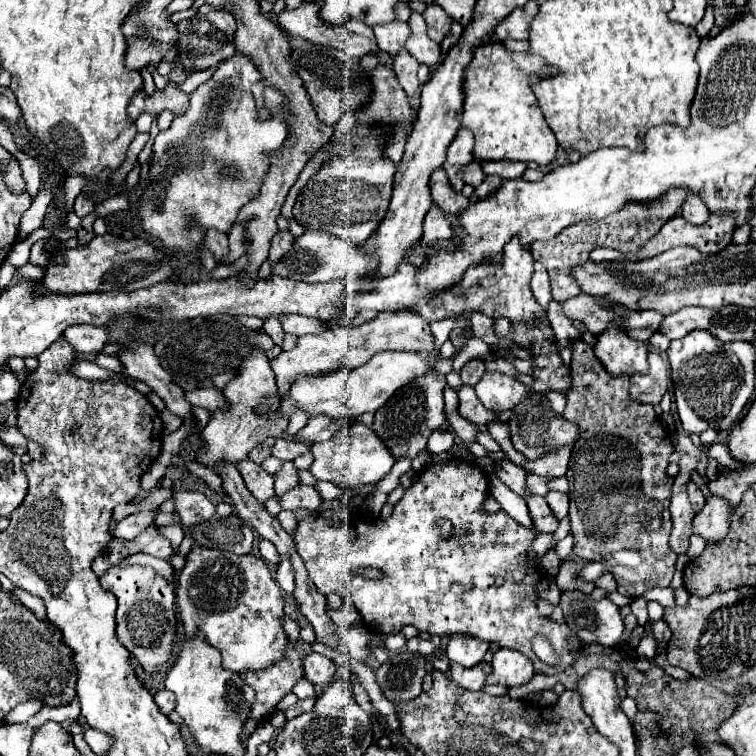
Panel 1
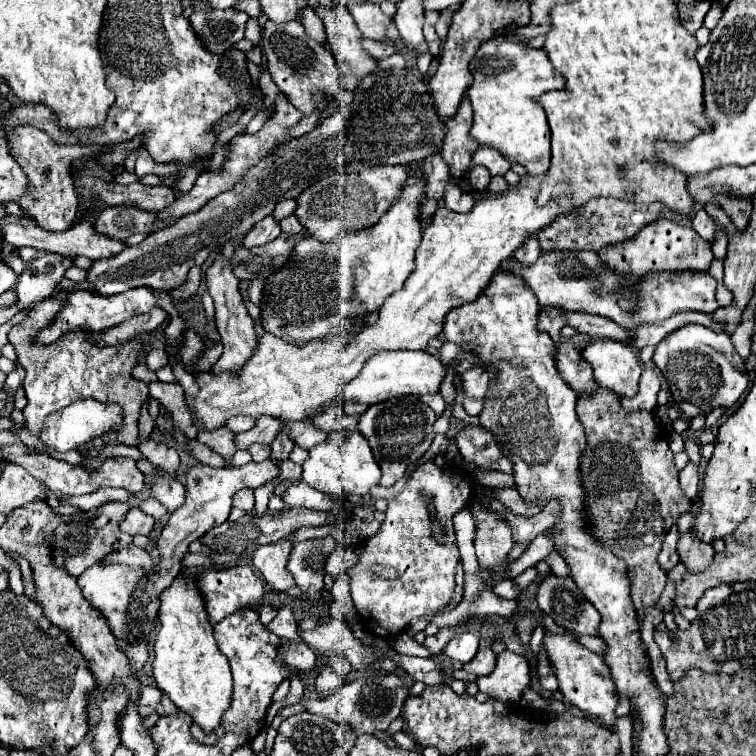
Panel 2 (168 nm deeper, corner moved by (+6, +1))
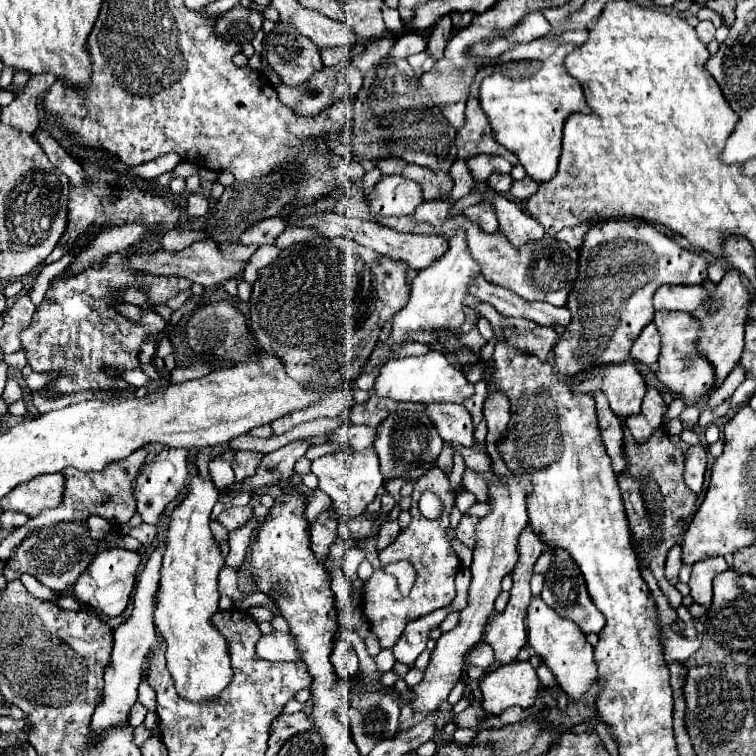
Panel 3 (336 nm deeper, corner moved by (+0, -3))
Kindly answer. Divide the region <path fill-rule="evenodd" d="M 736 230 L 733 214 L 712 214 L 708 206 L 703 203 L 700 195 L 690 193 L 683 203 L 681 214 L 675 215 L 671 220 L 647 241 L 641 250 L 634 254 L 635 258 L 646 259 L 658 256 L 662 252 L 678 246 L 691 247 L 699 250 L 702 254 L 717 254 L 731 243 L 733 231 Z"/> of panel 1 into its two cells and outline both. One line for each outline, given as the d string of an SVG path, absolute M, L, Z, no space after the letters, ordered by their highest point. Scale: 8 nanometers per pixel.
M690 193L683 203L681 215L690 224L705 225L705 222L708 222L710 211L700 195Z
M710 213L708 222L705 222L705 225L690 224L690 222L685 221L681 214L677 214L671 220L665 222L661 230L651 240L647 241L643 248L638 250L634 256L640 259L651 258L678 246L691 247L699 250L702 254L717 254L717 252L725 249L731 243L732 234L735 230L736 225L733 214L717 215Z

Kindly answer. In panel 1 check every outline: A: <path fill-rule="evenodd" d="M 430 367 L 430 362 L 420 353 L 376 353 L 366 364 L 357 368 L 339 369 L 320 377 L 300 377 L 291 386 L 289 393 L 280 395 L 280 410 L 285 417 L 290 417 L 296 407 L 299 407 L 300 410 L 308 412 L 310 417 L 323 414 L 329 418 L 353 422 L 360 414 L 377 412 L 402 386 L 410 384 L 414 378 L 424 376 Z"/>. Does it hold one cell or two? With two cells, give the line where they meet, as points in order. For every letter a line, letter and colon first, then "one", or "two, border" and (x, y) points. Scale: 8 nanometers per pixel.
A: one

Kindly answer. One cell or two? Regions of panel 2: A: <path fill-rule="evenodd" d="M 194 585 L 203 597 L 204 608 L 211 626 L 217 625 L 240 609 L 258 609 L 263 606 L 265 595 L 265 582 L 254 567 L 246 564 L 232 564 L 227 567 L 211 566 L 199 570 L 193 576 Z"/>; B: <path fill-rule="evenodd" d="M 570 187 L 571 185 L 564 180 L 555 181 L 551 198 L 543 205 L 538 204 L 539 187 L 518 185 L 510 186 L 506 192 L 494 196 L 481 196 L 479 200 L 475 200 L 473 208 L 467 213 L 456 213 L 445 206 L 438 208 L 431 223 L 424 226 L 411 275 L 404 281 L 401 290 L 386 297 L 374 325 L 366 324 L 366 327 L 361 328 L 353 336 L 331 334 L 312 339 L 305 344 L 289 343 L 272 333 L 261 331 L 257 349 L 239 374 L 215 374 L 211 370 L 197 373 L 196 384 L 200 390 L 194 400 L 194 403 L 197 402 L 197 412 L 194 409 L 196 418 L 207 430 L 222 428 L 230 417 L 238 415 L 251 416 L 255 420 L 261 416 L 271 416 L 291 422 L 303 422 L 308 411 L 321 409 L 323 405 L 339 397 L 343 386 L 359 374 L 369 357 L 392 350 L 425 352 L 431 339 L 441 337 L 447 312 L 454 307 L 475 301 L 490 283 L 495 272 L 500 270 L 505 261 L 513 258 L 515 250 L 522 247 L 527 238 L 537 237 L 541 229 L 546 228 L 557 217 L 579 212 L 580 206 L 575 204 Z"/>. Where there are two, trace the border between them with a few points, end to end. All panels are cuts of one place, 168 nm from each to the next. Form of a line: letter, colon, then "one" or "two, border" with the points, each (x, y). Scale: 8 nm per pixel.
A: one
B: one

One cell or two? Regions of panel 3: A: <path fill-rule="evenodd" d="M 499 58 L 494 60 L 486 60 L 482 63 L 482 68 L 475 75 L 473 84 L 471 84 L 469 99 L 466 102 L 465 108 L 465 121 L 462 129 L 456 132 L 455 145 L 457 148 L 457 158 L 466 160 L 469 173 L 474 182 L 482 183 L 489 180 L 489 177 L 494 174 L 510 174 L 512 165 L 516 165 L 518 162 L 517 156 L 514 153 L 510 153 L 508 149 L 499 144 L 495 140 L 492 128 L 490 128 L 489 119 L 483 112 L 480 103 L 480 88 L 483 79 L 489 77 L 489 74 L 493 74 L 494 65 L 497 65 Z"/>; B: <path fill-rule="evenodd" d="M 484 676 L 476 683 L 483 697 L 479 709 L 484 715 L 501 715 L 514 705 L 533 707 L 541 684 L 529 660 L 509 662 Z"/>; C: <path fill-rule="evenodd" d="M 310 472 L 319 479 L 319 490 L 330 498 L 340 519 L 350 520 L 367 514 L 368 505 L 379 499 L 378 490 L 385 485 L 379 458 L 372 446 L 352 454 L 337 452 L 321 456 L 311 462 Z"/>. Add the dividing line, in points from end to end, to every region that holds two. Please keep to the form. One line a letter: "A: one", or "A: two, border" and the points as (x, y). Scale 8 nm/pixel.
A: two, border (466, 160), (480, 153), (499, 154), (512, 164)
B: one
C: one

